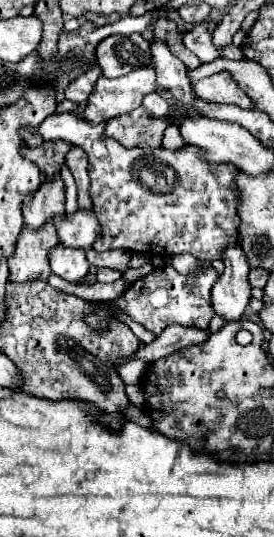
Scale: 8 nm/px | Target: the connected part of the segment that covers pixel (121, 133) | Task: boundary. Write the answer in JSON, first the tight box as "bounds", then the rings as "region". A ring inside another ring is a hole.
{"bounds":[105,106,169,148],"region":[[[143,106],[135,112],[115,116],[105,122],[105,136],[115,138],[125,148],[161,148],[163,132],[169,126],[167,118],[151,116]]]}

